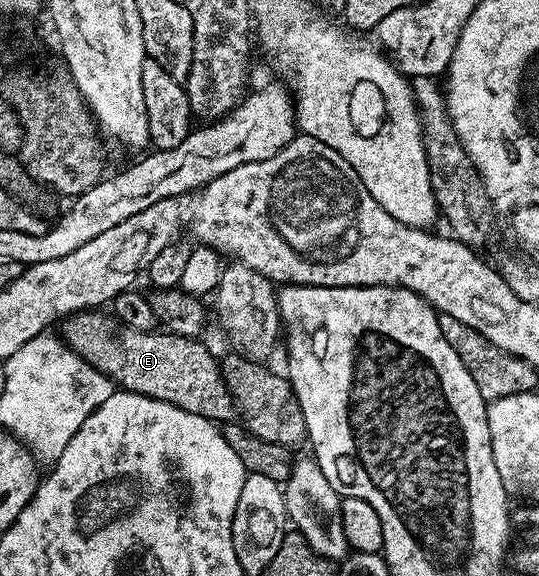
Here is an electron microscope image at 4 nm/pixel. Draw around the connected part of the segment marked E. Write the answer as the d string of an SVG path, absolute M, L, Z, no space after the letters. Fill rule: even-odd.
M103 310L77 312L62 321L62 339L85 362L89 362L98 372L104 372L112 385L125 392L136 392L161 402L169 402L181 410L189 410L189 414L197 414L212 422L231 422L236 419L237 409L227 383L223 381L223 369L220 361L202 343L199 338L175 336L166 330L138 332L132 328L121 327L114 315L107 316Z

